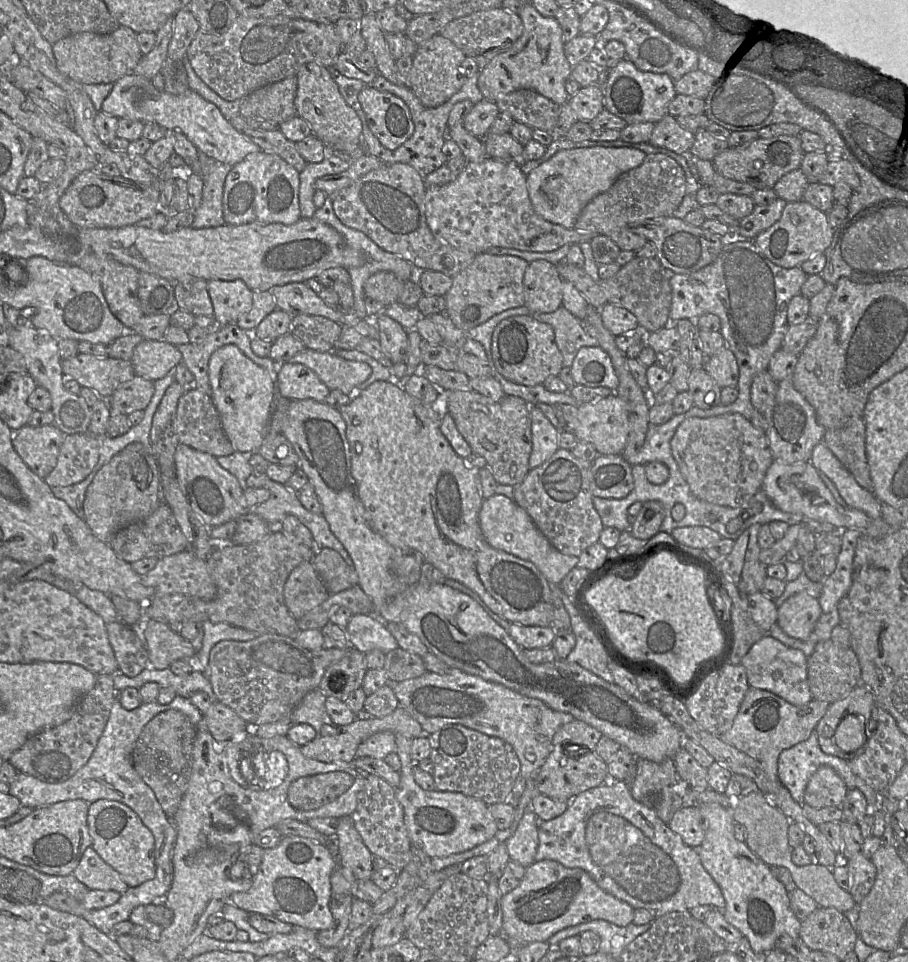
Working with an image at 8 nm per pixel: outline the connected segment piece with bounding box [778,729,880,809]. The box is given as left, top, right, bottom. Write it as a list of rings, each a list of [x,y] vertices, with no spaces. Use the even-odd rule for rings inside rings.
[[[815,729],[808,739],[781,752],[778,758],[778,777],[784,787],[788,789],[792,798],[798,804],[804,804],[804,793],[807,783],[812,774],[821,766],[830,766],[833,768],[841,776],[849,789],[859,789],[866,797],[870,809],[878,808],[880,794],[868,786],[863,779],[852,772],[848,760],[824,753],[819,746]]]

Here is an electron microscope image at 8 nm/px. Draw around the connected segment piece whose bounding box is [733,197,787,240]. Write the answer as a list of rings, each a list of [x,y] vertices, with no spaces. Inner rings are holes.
[[[776,198],[768,205],[755,205],[751,214],[739,221],[739,225],[733,235],[755,240],[756,236],[770,228],[777,222],[787,202]]]

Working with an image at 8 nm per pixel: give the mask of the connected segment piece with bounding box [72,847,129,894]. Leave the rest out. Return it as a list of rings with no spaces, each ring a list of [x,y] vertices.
[[[92,847],[85,849],[72,875],[88,890],[112,890],[122,894],[129,887]]]

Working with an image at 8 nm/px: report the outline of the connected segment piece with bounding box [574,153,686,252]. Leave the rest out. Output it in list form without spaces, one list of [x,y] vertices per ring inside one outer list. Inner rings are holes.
[[[660,153],[646,154],[641,165],[620,175],[606,192],[587,204],[578,217],[574,230],[607,236],[621,250],[636,252],[647,239],[630,231],[628,225],[636,221],[671,216],[680,205],[685,191],[684,171],[673,158]]]

